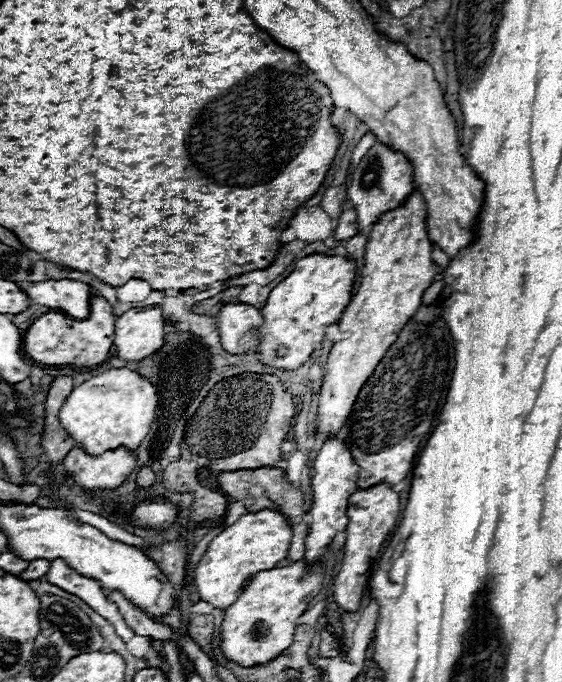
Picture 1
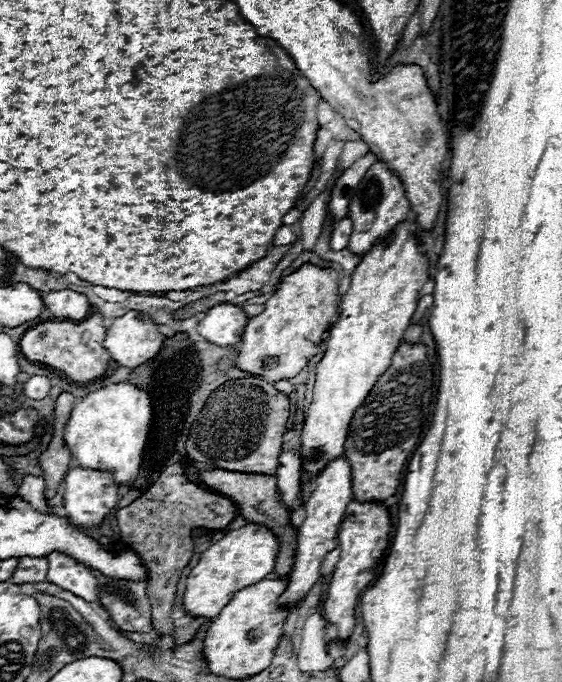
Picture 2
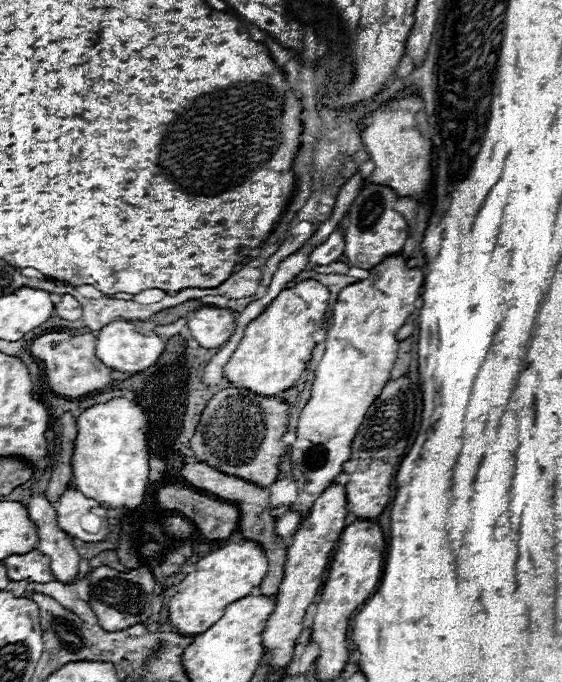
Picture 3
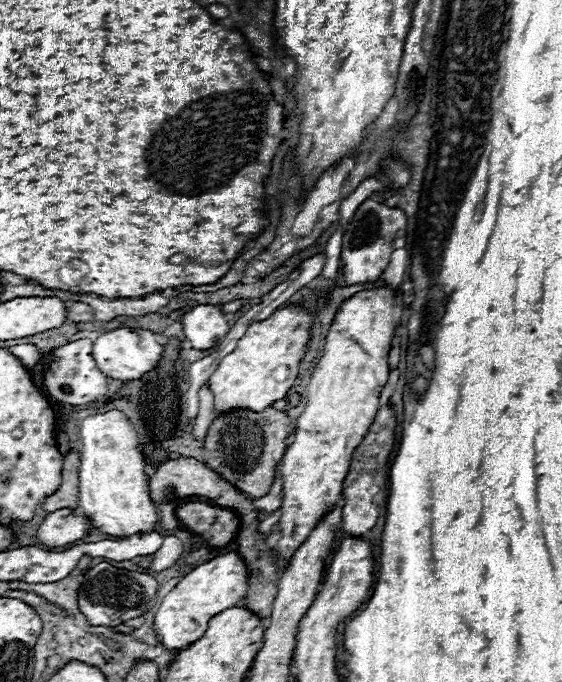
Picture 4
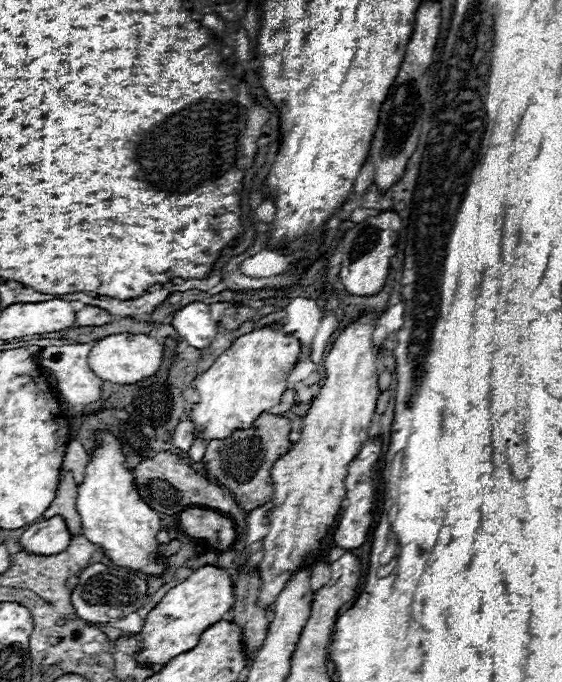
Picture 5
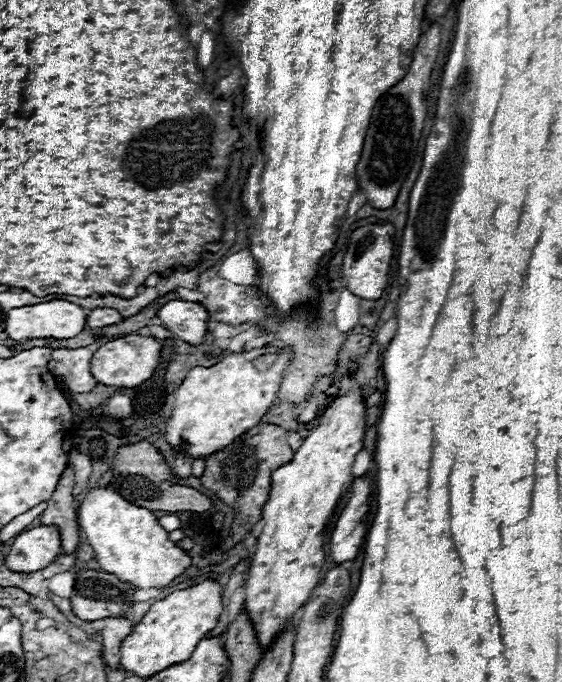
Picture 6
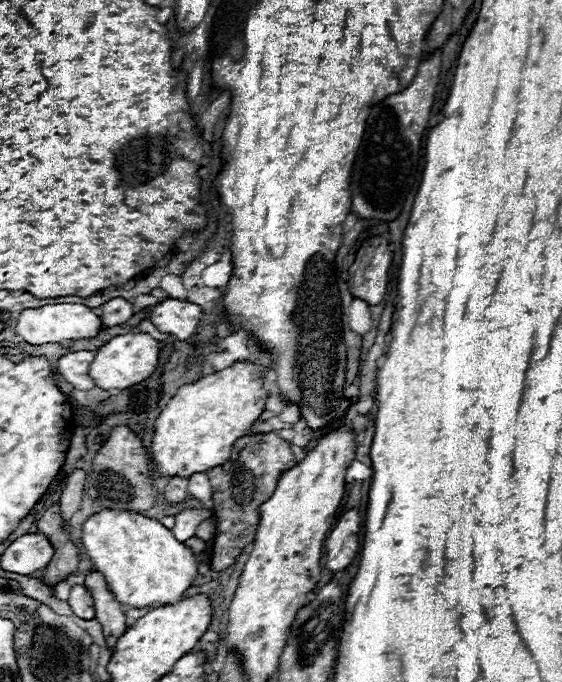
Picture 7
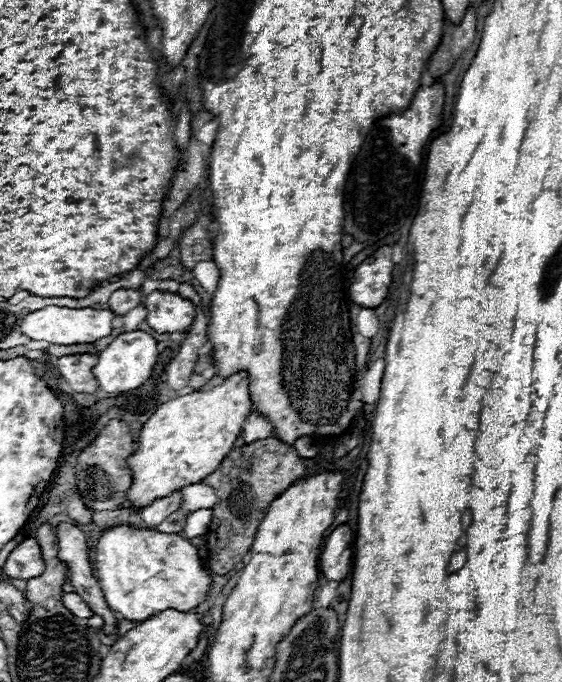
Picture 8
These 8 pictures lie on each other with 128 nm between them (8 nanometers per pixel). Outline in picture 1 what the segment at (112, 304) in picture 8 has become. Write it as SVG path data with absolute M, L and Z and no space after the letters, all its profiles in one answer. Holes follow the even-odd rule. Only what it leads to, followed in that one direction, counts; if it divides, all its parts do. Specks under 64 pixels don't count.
M46 280L46 282L26 282L24 292L32 296L32 302L42 304L50 310L60 310L72 318L86 318L90 312L92 288L76 280Z

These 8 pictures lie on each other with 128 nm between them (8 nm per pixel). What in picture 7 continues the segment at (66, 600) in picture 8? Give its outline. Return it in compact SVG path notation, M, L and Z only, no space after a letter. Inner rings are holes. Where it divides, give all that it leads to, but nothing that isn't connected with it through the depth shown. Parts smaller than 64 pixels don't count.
M74 586L70 590L70 598L68 604L72 608L72 612L82 618L82 620L92 620L94 618L94 604L92 604L92 596L86 592L84 586Z

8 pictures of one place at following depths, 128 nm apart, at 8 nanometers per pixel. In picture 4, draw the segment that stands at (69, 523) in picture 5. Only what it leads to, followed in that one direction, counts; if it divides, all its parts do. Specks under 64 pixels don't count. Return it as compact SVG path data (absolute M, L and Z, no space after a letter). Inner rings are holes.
M70 450L64 456L60 488L52 496L48 496L48 500L44 500L42 504L46 512L56 512L62 508L70 510L78 508L78 466L80 466L80 456L76 450Z

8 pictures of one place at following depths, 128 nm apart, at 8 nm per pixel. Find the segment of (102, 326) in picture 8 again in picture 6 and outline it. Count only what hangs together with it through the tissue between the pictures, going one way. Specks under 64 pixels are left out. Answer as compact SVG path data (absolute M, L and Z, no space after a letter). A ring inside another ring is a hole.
M50 300L44 304L14 308L12 312L8 312L8 318L6 318L6 334L16 342L34 340L34 338L56 338L56 340L72 338L80 334L84 328L86 328L84 308L66 300Z

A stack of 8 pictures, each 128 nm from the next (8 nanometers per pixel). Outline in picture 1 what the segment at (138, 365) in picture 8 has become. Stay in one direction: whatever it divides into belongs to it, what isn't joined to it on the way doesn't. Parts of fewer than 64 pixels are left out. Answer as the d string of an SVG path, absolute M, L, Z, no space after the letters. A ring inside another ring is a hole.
M160 306L130 308L114 326L114 352L124 362L142 360L164 344L164 318Z

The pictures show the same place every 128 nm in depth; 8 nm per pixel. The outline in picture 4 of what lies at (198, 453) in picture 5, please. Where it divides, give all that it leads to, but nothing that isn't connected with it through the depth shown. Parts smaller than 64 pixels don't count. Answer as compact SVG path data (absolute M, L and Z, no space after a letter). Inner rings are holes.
M206 382L200 388L200 414L198 414L198 418L194 422L194 430L192 430L194 440L204 440L210 424L212 424L212 394L210 394L208 382Z

